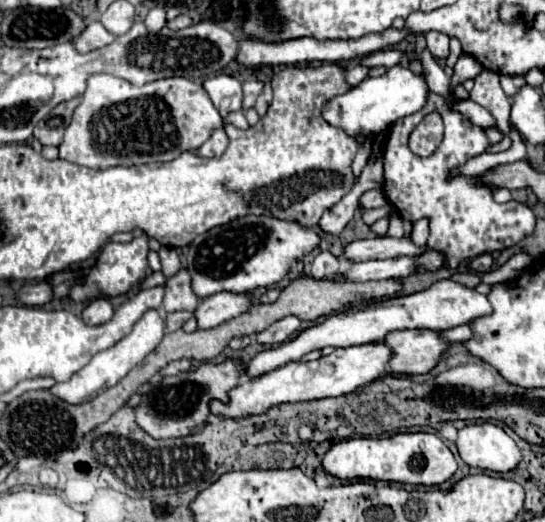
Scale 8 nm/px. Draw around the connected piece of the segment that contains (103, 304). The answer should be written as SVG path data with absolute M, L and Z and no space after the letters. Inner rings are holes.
M95 298L91 300L85 310L83 310L83 322L87 322L89 326L97 326L97 324L103 324L107 320L111 320L111 314L113 314L113 306L109 302L109 298Z

